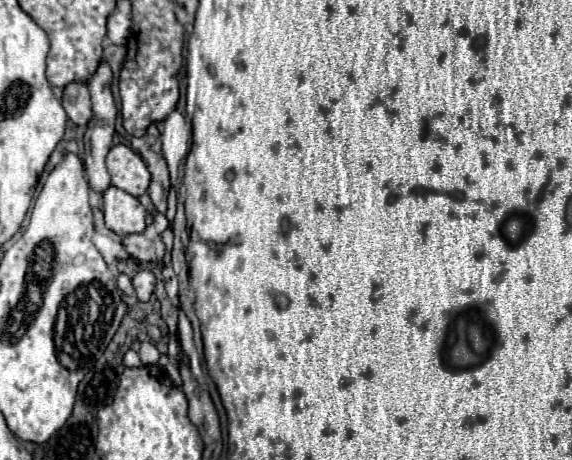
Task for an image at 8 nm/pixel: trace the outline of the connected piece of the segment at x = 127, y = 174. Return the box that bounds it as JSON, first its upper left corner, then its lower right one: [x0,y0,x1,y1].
[106,144,150,196]

